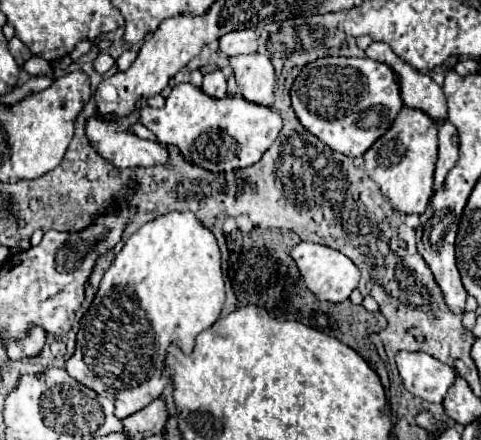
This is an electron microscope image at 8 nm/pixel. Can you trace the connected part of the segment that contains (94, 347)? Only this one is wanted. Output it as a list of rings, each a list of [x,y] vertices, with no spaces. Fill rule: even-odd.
[[[190,210],[156,216],[126,240],[106,270],[100,290],[80,322],[76,352],[66,362],[66,372],[86,388],[114,400],[114,414],[122,420],[162,394],[168,384],[168,378],[162,376],[168,344],[178,342],[180,348],[190,354],[196,336],[218,320],[222,306],[224,280],[216,236]]]

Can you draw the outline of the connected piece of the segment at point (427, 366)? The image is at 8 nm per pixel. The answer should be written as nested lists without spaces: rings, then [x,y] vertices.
[[[400,352],[396,356],[396,366],[404,388],[426,402],[442,402],[456,380],[452,366],[424,352]]]

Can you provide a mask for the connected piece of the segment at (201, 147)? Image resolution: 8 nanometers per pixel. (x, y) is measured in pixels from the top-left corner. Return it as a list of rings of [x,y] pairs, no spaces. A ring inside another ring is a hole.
[[[176,84],[166,106],[160,110],[150,106],[142,108],[140,122],[158,136],[160,144],[178,146],[190,162],[212,172],[228,172],[258,162],[282,126],[280,114],[272,108],[244,102],[240,96],[226,96],[222,100],[208,98],[192,84]]]

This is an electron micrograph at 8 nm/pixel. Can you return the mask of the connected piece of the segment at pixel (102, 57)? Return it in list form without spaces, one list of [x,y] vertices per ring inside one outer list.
[[[100,52],[98,58],[92,64],[94,64],[94,70],[98,74],[104,74],[104,72],[108,72],[114,66],[114,58],[110,54],[106,54],[106,52]]]

